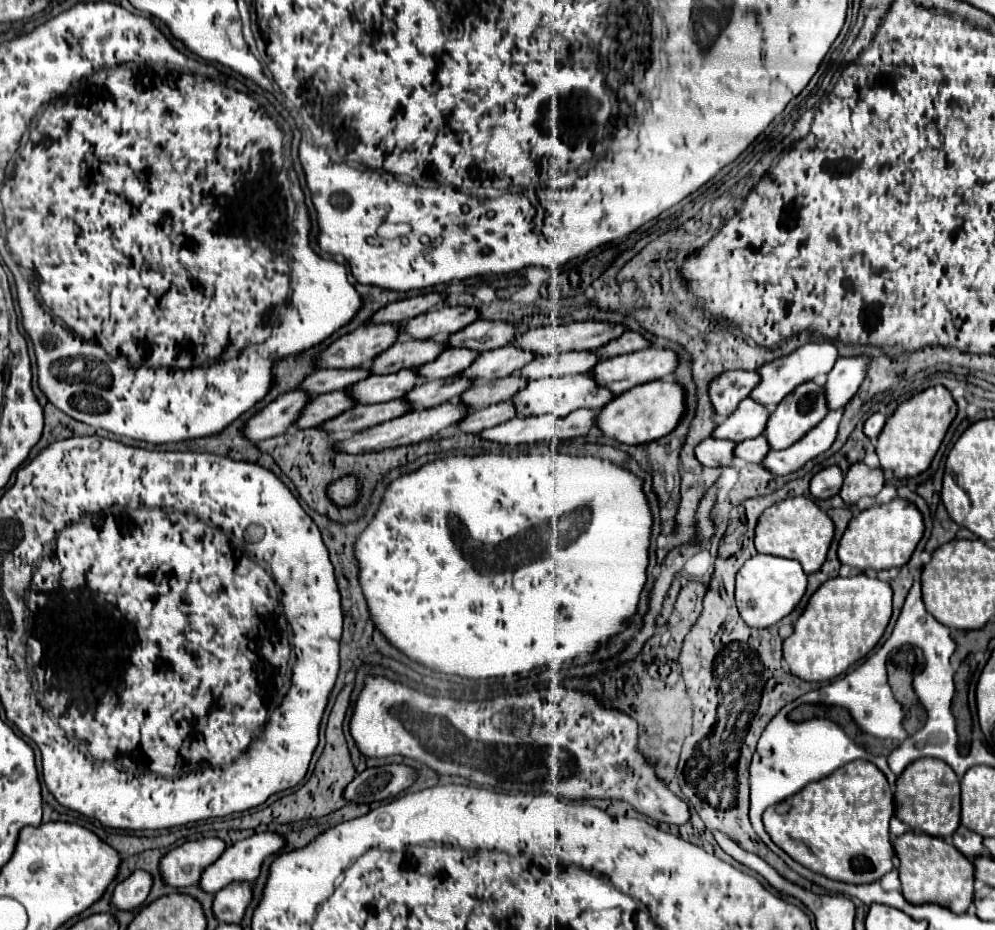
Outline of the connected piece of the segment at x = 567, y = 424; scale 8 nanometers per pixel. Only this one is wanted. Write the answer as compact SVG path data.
M578 409L566 417L556 417L556 415L538 415L538 417L514 417L506 423L500 423L496 427L490 427L486 431L480 431L478 437L492 441L492 443L502 443L502 445L522 445L522 443L536 443L536 441L566 441L574 437L586 435L594 427L596 411L586 411Z

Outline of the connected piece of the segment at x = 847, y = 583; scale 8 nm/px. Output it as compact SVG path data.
M868 577L828 579L810 597L806 609L794 623L794 631L784 639L782 655L792 675L804 681L828 681L842 675L852 663L866 657L880 641L892 617L892 589L888 583Z

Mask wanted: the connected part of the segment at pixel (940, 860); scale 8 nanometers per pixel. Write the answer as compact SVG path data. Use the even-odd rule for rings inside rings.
M908 831L894 841L894 851L900 859L902 895L910 903L936 903L954 913L966 913L974 893L974 867L972 863L950 843L926 833Z

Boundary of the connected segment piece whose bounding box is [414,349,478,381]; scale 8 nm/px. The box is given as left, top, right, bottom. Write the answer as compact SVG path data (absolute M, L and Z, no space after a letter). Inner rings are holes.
M446 349L434 363L426 363L422 367L416 367L414 373L420 379L444 379L444 377L454 377L458 371L464 371L474 359L478 357L476 351L470 349Z

